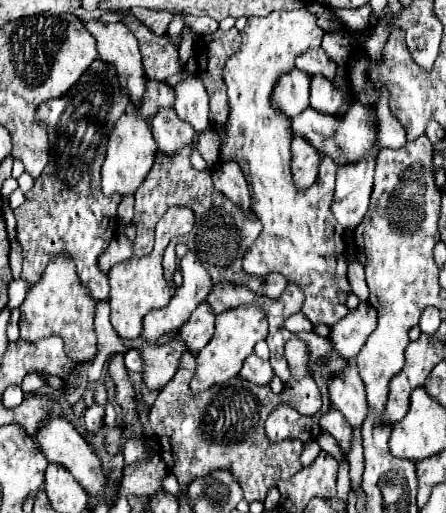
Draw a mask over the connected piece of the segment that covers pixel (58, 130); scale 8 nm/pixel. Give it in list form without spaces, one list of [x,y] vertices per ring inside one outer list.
[[[102,61],[90,65],[74,85],[74,91],[66,93],[66,99],[50,99],[38,105],[36,119],[46,125],[50,157],[44,173],[26,193],[26,201],[16,209],[18,241],[24,255],[22,279],[30,287],[42,279],[44,269],[56,255],[68,255],[74,259],[80,283],[88,289],[94,303],[108,301],[108,275],[98,267],[98,259],[116,237],[118,205],[122,197],[102,195],[100,169],[108,145],[106,137],[124,115],[126,107],[128,97],[124,97],[116,73]]]

